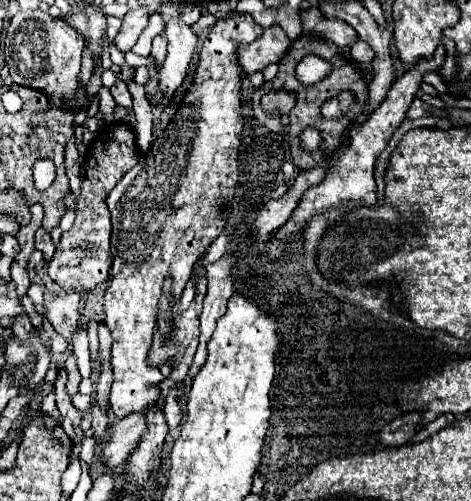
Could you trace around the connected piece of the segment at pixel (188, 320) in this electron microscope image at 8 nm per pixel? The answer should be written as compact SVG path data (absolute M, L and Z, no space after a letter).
M200 268L200 282L198 282L198 286L196 286L194 302L192 302L190 308L184 310L182 314L172 316L174 326L180 328L180 330L178 330L178 336L174 336L174 340L170 340L172 344L166 344L166 340L160 338L160 332L158 332L158 330L154 332L154 340L152 340L150 354L148 354L148 356L150 356L150 358L148 358L150 366L160 366L162 362L172 360L172 372L170 372L170 376L168 376L166 380L162 380L162 384L158 384L158 388L160 388L160 398L158 398L158 404L156 404L156 406L158 406L160 410L164 410L166 396L170 394L170 390L172 390L176 384L180 384L180 382L186 378L186 372L188 372L188 368L190 368L190 364L192 364L192 358L194 358L194 352L196 352L196 346L198 346L198 336L200 336L200 322L198 322L198 316L200 316L200 312L202 312L202 300L204 300L204 296L206 296L206 278L204 278L204 268Z

